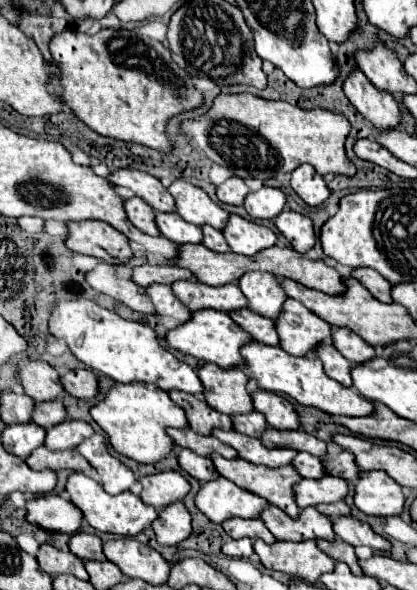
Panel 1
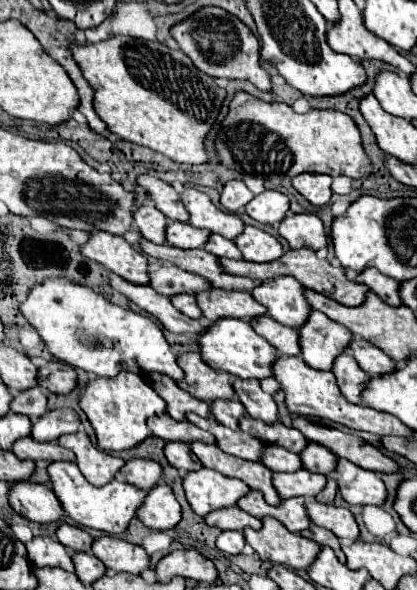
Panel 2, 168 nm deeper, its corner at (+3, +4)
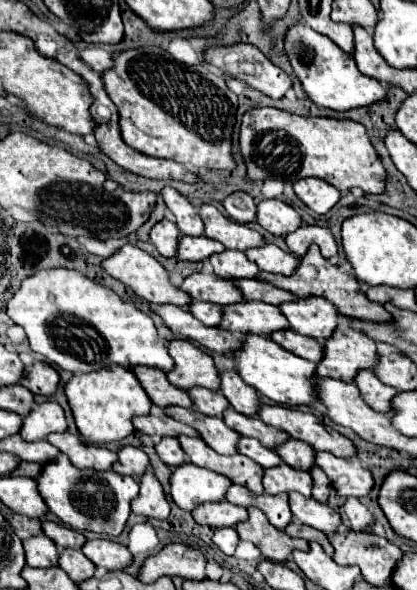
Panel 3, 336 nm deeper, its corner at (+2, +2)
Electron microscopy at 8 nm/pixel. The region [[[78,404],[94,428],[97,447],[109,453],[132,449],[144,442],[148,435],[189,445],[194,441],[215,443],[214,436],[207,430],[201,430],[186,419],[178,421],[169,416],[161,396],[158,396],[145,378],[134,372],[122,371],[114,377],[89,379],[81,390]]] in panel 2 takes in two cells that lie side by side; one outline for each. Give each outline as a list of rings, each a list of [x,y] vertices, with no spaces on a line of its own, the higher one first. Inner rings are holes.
[[[127,371],[114,377],[89,379],[81,390],[78,404],[94,428],[97,447],[109,453],[132,449],[144,442],[151,435],[151,430],[146,425],[148,419],[166,413],[165,402],[145,378]]]
[[[167,413],[150,417],[146,422],[151,435],[158,436],[162,440],[185,442],[189,444],[194,441],[214,444],[215,439],[207,430],[201,430],[198,426],[191,424],[188,420],[174,420]]]

